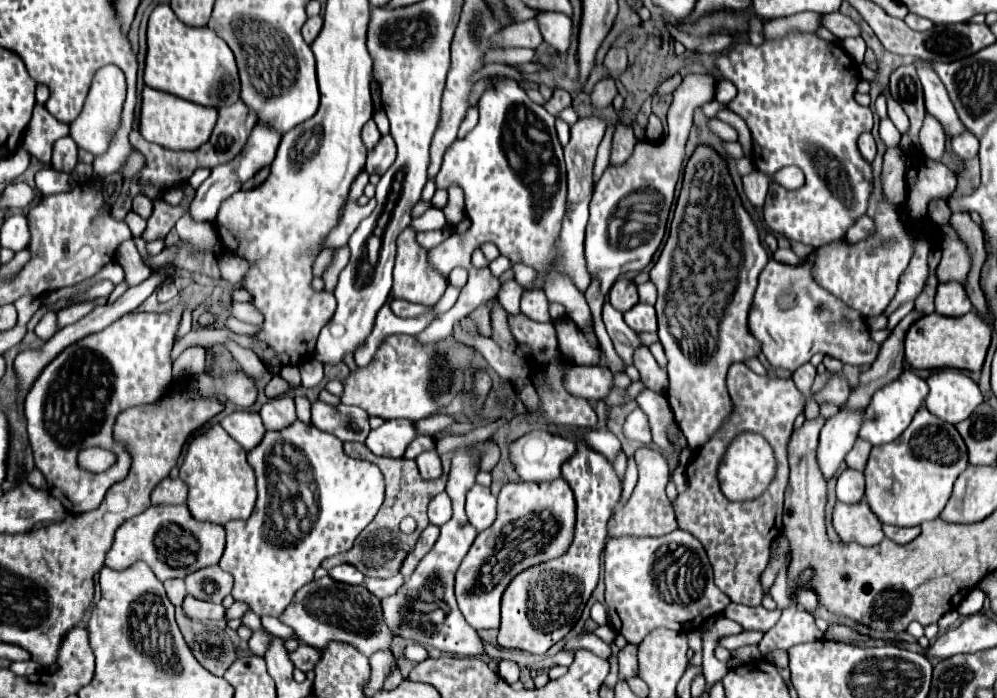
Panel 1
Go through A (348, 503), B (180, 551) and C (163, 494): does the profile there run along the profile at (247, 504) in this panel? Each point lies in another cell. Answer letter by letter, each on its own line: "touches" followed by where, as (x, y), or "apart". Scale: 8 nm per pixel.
A: touches (256, 491)
B: touches (201, 520)
C: touches (187, 487)

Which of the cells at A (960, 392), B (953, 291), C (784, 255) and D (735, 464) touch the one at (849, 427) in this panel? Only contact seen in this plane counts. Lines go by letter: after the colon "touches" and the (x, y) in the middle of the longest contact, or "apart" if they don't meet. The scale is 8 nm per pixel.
A: apart
B: apart
C: apart
D: apart

